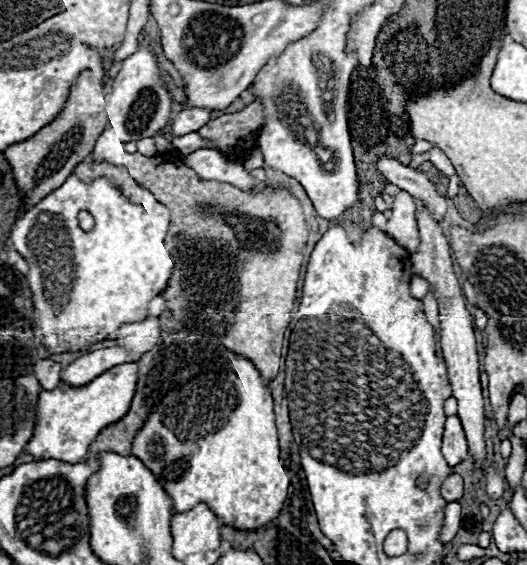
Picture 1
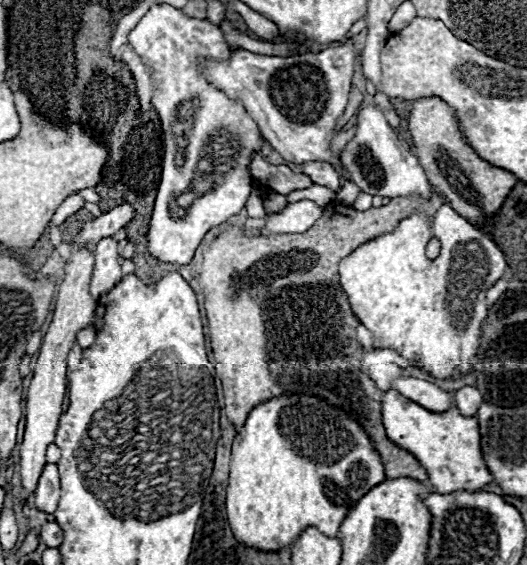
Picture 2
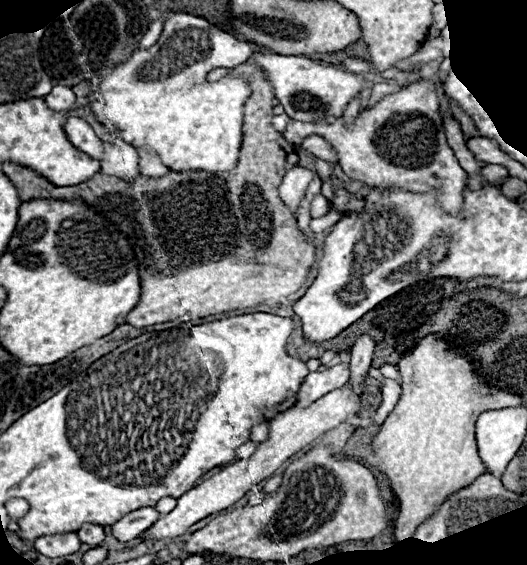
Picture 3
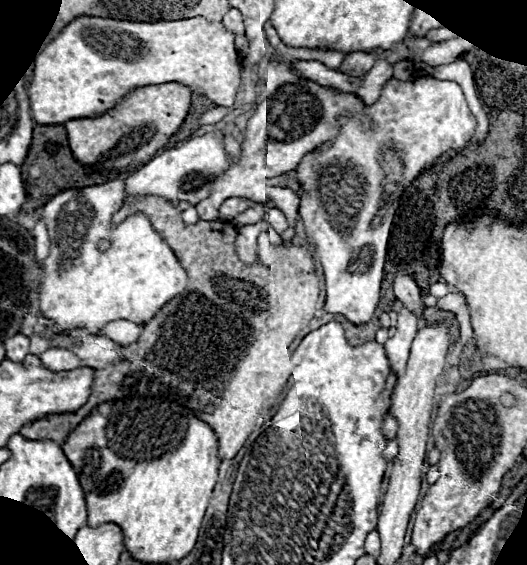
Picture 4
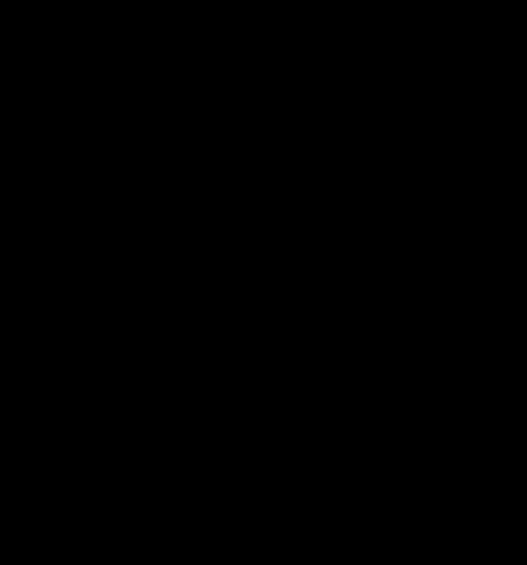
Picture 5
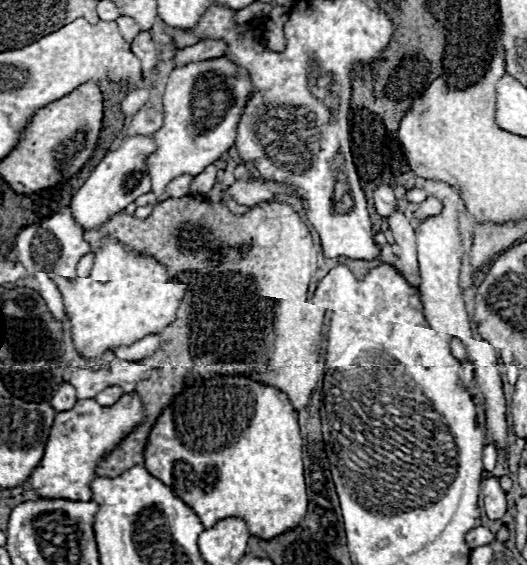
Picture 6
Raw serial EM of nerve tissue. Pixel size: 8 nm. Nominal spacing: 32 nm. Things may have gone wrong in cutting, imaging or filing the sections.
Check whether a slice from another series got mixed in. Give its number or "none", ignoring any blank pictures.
none

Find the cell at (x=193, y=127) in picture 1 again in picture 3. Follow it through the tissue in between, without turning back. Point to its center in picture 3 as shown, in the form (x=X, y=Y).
(x=320, y=148)

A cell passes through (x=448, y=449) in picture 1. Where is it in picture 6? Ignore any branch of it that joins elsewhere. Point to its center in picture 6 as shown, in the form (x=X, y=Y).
(x=495, y=502)

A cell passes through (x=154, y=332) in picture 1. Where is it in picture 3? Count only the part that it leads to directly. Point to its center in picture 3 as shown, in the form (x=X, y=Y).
(x=118, y=161)

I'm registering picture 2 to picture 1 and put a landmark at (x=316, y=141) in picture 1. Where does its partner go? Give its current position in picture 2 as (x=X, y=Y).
(x=192, y=191)

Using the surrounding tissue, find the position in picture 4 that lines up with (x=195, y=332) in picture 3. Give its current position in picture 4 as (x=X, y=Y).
(x=276, y=423)

